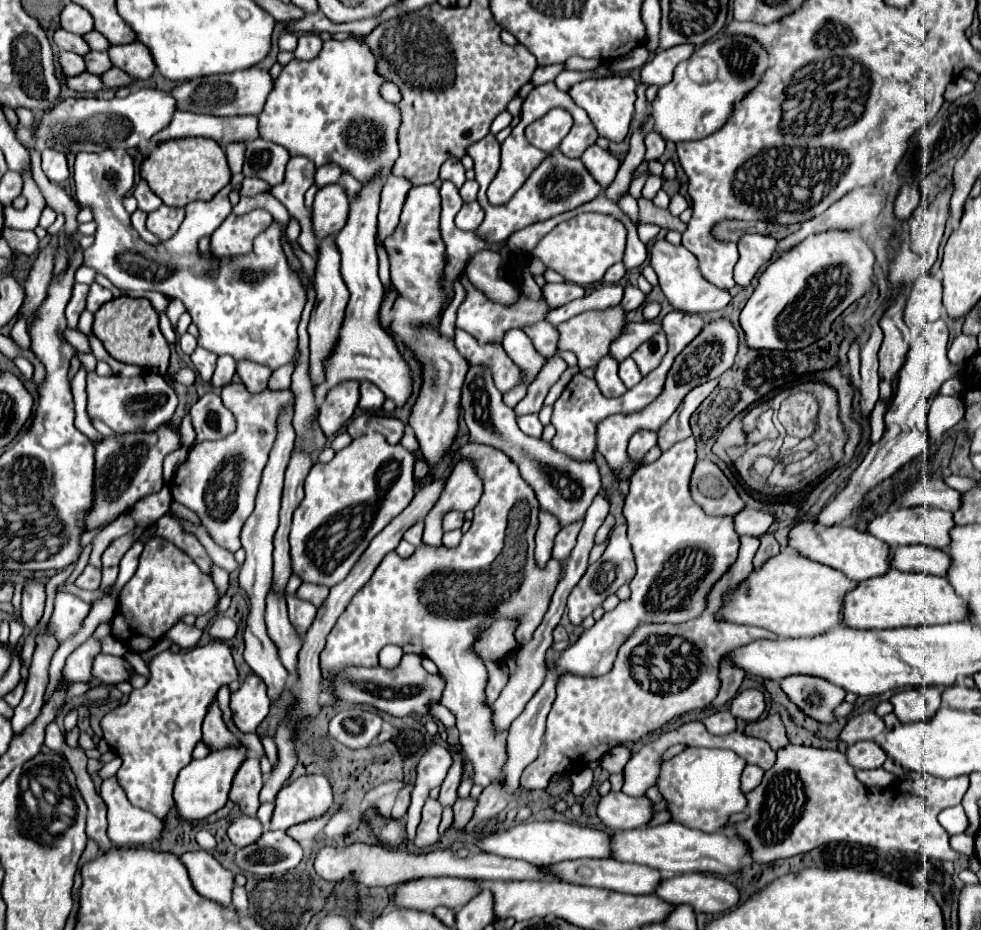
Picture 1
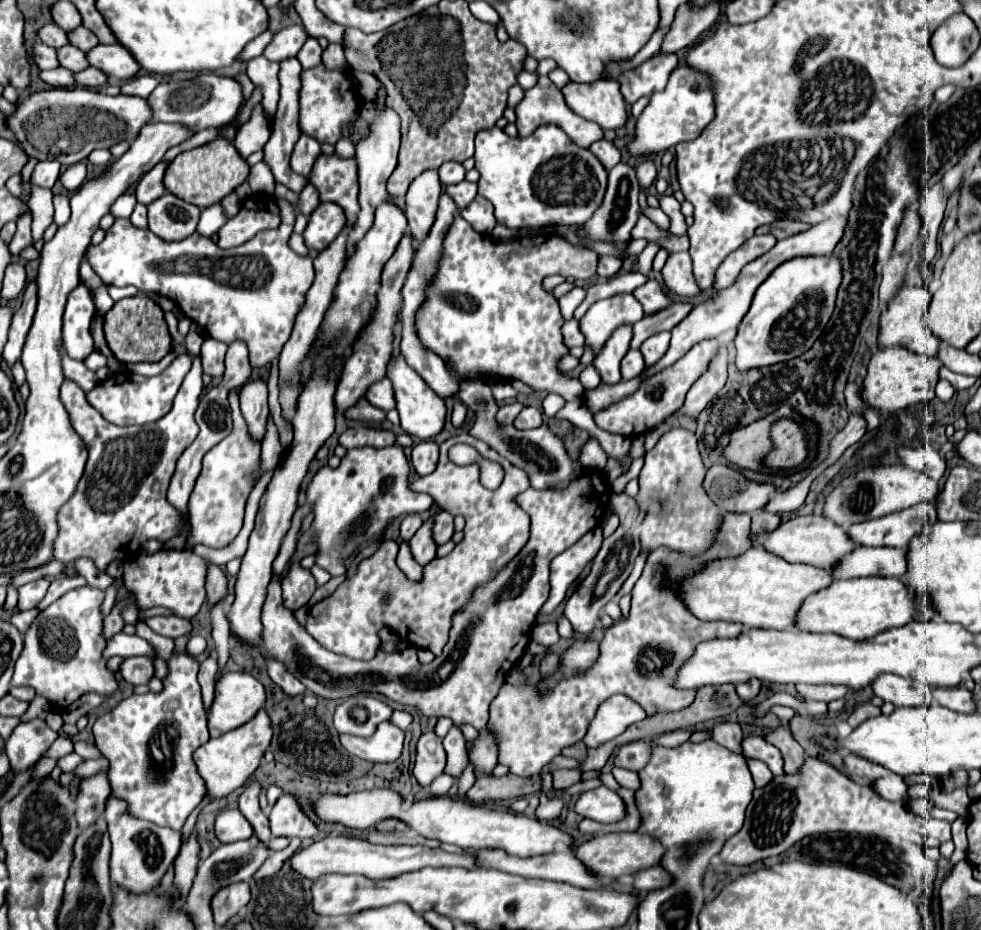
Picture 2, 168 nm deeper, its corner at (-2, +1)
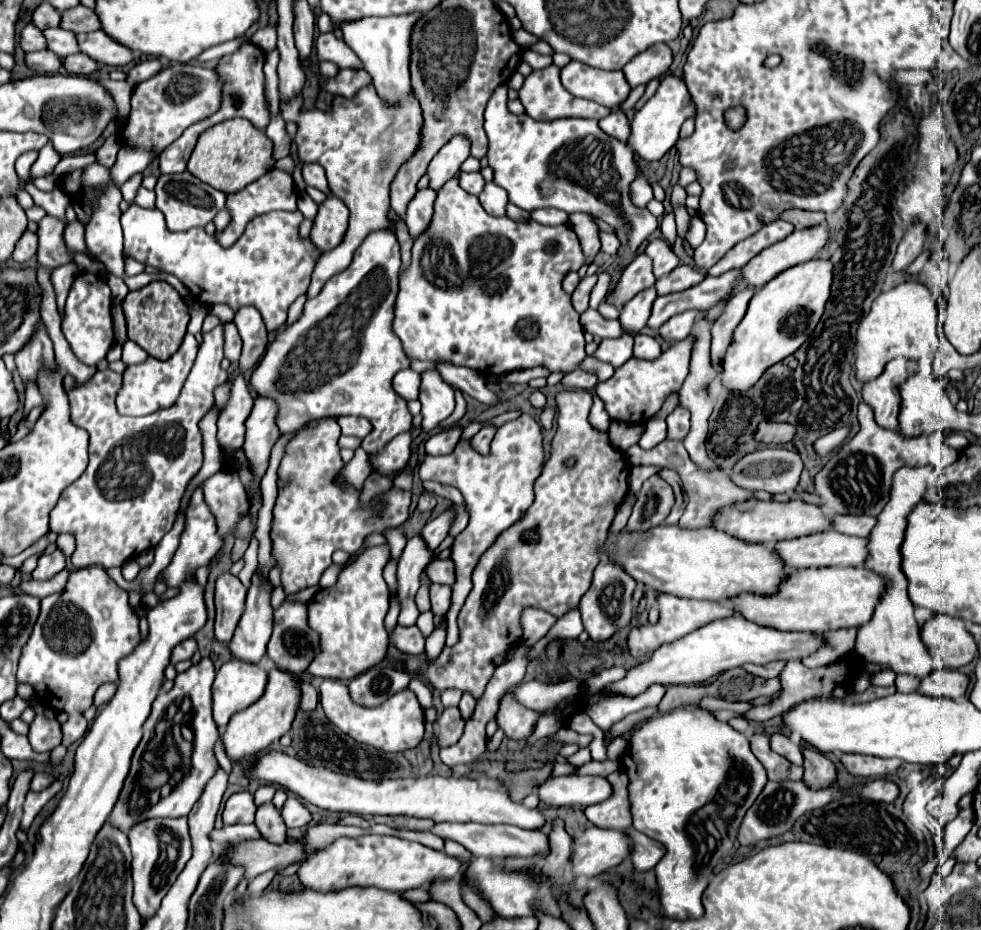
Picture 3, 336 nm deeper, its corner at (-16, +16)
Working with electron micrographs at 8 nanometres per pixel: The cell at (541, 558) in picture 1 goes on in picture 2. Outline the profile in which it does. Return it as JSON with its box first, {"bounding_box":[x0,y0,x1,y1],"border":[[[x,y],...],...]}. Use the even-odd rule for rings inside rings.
{"bounding_box":[262,471,610,729],"border":[[[586,471],[568,491],[536,491],[530,487],[522,493],[518,503],[532,519],[530,541],[524,551],[506,565],[504,573],[498,575],[494,583],[474,591],[472,603],[454,615],[450,641],[444,647],[444,653],[428,663],[426,669],[418,663],[414,647],[400,653],[378,651],[372,661],[352,661],[326,651],[296,623],[294,613],[284,607],[280,575],[276,573],[272,573],[266,603],[262,607],[264,653],[286,663],[306,689],[318,697],[346,699],[356,693],[384,695],[394,703],[416,707],[424,717],[448,717],[454,725],[470,723],[480,729],[488,723],[490,703],[502,689],[506,673],[526,653],[530,627],[536,621],[536,613],[548,599],[550,561],[572,547],[586,531],[596,527],[608,507],[608,495],[610,485],[600,473],[592,471]],[[342,679],[348,679],[348,685],[340,683]]]}

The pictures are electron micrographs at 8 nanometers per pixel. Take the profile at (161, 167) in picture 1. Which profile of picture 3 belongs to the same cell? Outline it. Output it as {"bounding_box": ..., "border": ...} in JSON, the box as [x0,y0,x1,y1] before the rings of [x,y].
{"bounding_box":[188,118,276,194],"border":[[[232,118],[200,134],[192,158],[188,162],[188,172],[196,174],[202,182],[210,184],[212,188],[224,194],[234,194],[246,188],[248,184],[256,182],[274,164],[276,162],[272,158],[272,142],[268,140],[268,136],[258,128],[254,128],[248,120]]]}

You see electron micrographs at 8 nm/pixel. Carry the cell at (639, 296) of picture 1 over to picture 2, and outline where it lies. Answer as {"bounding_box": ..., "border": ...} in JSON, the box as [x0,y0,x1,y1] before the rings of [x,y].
{"bounding_box":[634,279,670,315],"border":[[[650,279],[642,287],[638,287],[638,291],[634,291],[634,297],[640,301],[646,315],[656,313],[656,311],[664,309],[666,305],[670,305],[670,299],[662,291],[662,285],[656,283],[654,279]]]}

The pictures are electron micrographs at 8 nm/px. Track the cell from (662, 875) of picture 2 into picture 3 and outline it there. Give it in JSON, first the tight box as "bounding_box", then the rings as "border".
{"bounding_box":[626,828,664,870],"border":[[[630,828],[626,832],[628,832],[628,836],[632,836],[632,856],[630,858],[634,862],[634,868],[636,870],[652,870],[664,856],[664,846],[634,828]]]}

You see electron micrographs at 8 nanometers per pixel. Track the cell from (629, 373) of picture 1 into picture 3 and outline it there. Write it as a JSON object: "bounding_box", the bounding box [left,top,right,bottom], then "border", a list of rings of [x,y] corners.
{"bounding_box":[634,334,662,360],"border":[[[638,334],[634,338],[634,356],[642,358],[642,360],[654,360],[662,354],[662,346],[658,340],[654,340],[652,336],[644,336]]]}

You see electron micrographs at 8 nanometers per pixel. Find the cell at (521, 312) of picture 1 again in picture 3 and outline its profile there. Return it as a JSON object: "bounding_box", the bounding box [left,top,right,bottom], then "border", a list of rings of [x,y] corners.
{"bounding_box":[392,176,586,376],"border":[[[454,176],[452,180],[448,180],[436,198],[436,212],[432,216],[432,222],[428,224],[428,228],[414,240],[412,246],[412,260],[410,264],[404,268],[404,272],[400,274],[400,290],[398,290],[398,298],[396,298],[396,308],[394,308],[394,322],[392,322],[392,332],[396,332],[396,336],[402,342],[402,348],[406,352],[408,358],[412,360],[426,360],[432,364],[438,362],[452,362],[456,366],[466,366],[472,370],[478,370],[480,374],[492,374],[492,376],[500,376],[500,374],[508,374],[512,370],[518,368],[534,368],[534,366],[546,366],[552,372],[572,372],[580,366],[580,362],[584,360],[586,352],[584,352],[584,332],[580,326],[580,314],[572,308],[570,296],[562,290],[562,278],[568,272],[574,272],[582,266],[584,262],[584,254],[582,248],[578,244],[576,234],[572,232],[570,226],[562,224],[562,226],[544,226],[538,224],[534,220],[526,220],[526,222],[514,222],[508,216],[496,218],[490,216],[480,200],[468,192],[464,192],[458,186],[458,176]]]}

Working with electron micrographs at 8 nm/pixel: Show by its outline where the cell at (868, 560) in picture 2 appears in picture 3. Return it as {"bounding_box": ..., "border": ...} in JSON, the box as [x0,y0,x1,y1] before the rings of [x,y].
{"bounding_box":[774,530,868,570],"border":[[[824,530],[812,536],[800,536],[796,540],[780,540],[774,544],[774,550],[788,570],[822,568],[822,566],[860,566],[868,558],[866,544],[868,544],[866,538],[856,538],[856,536]]]}

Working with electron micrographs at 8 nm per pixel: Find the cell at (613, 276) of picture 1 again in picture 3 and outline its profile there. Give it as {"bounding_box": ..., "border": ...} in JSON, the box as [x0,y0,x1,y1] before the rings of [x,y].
{"bounding_box":[598,230,620,256],"border":[[[600,230],[600,234],[598,234],[598,238],[600,238],[600,244],[602,244],[602,252],[606,252],[606,254],[610,254],[610,256],[614,256],[616,254],[616,248],[620,246],[620,242],[618,242],[618,238],[612,234],[612,232],[602,232]]]}

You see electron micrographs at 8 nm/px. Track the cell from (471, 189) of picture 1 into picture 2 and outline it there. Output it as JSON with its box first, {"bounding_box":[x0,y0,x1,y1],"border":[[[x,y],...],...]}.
{"bounding_box":[446,181,478,209],"border":[[[462,181],[462,183],[456,183],[456,185],[448,185],[446,187],[446,193],[454,199],[454,203],[464,209],[474,197],[476,197],[476,191],[478,191],[478,185],[476,183],[470,183],[470,181]]]}

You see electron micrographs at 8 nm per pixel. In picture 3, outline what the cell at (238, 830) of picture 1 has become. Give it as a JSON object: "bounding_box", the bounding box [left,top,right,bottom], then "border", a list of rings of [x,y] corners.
{"bounding_box":[222,792,256,824],"border":[[[238,792],[226,800],[222,820],[224,820],[224,824],[238,824],[238,822],[252,824],[254,812],[256,812],[254,796],[250,792]]]}

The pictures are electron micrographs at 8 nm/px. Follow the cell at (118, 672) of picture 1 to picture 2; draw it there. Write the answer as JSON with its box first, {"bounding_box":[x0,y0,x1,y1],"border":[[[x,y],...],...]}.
{"bounding_box":[120,657,154,685],"border":[[[126,657],[120,663],[120,675],[124,681],[132,685],[146,685],[148,679],[154,675],[152,659],[150,657]]]}

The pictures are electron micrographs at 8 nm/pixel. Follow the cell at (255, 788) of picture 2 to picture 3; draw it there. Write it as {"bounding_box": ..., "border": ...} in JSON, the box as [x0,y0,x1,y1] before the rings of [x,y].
{"bounding_box":[254,804,286,844],"border":[[[264,804],[258,808],[254,826],[260,830],[262,838],[272,844],[284,844],[286,842],[286,824],[280,816],[280,810],[276,810],[272,804]]]}

